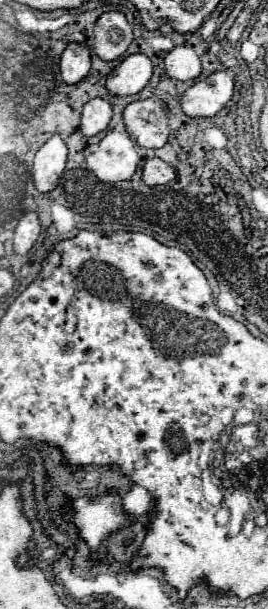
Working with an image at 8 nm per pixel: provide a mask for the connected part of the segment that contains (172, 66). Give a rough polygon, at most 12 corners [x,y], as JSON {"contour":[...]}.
{"contour":[[174,47],[164,57],[170,79],[194,81],[200,57],[194,49]]}

